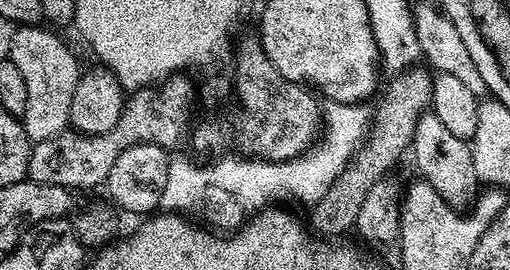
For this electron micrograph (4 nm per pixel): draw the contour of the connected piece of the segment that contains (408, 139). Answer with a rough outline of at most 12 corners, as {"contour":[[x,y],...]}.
{"contour":[[431,73],[388,86],[357,153],[313,203],[311,227],[355,227],[367,193],[413,145]]}

